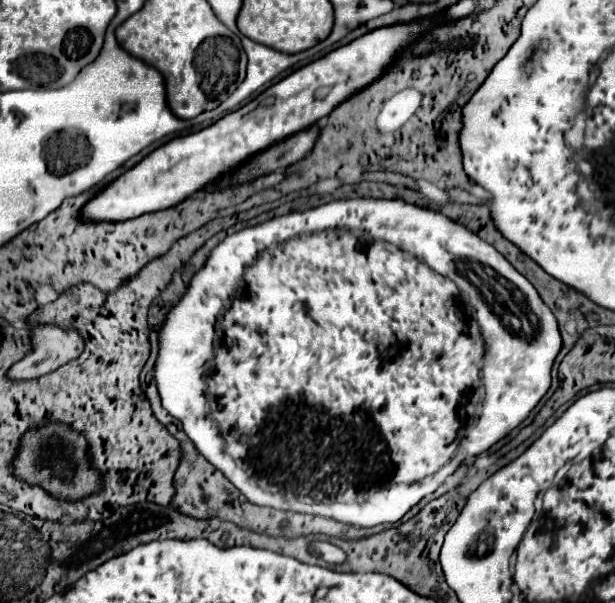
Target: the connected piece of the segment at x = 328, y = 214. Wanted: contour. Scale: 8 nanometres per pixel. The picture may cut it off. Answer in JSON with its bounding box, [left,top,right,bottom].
[154,197,562,527]

